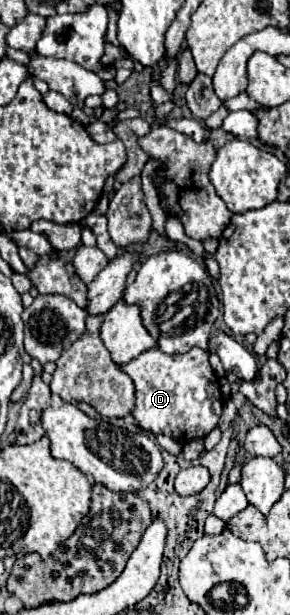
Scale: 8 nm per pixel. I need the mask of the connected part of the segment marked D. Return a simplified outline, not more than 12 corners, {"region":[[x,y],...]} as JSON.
{"region":[[158,348],[120,368],[132,416],[184,444],[218,426],[224,402],[208,354]]}

